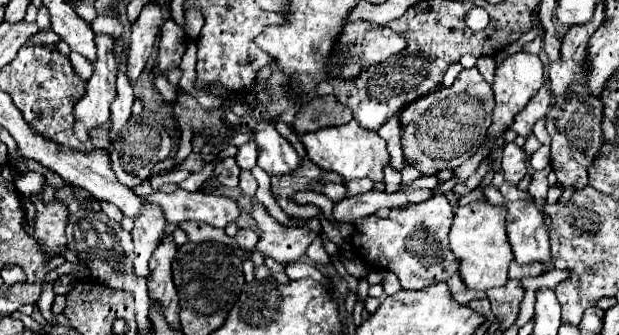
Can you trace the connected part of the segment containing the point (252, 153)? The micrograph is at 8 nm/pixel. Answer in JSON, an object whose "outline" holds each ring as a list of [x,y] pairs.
{"outline":[[[253,140],[249,144],[243,144],[239,150],[237,150],[237,156],[235,156],[235,162],[241,170],[251,170],[255,164],[257,164],[257,144],[253,144]]]}

